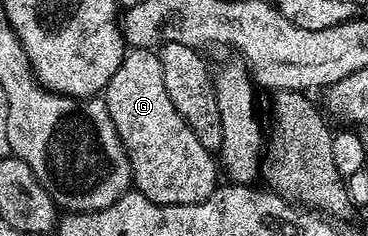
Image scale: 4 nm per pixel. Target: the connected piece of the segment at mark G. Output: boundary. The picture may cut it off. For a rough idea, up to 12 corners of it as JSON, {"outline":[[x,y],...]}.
{"outline":[[155,50],[105,91],[134,189],[184,206],[215,191],[212,151],[173,108]]}

